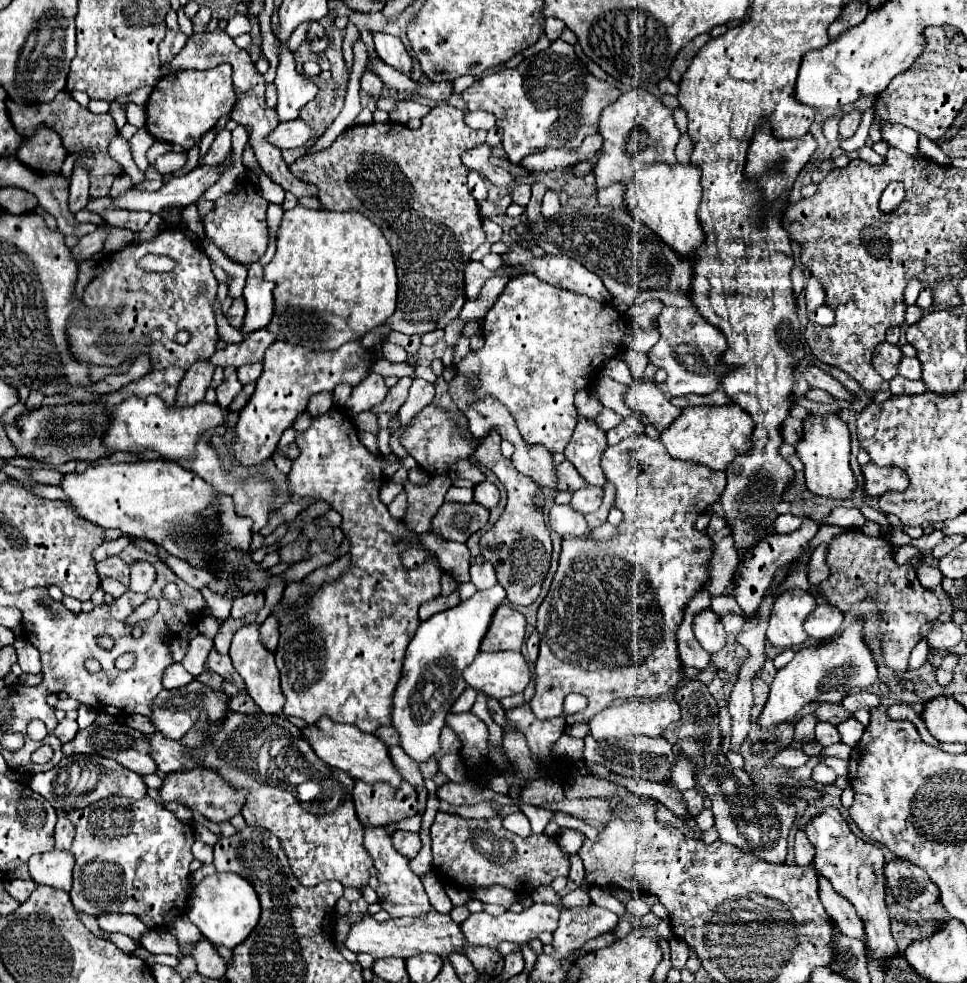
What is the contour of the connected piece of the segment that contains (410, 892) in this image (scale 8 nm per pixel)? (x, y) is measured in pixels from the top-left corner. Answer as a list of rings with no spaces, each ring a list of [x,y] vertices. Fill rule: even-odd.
[[[363,825],[365,835],[363,835],[363,845],[369,851],[369,855],[373,857],[373,865],[379,871],[377,873],[377,895],[379,895],[379,905],[391,915],[391,917],[423,917],[429,909],[431,903],[427,899],[427,893],[423,889],[423,883],[417,875],[413,875],[413,871],[409,869],[409,861],[395,851],[395,847],[391,845],[391,835],[385,831],[385,827],[381,829],[373,829],[369,825]]]

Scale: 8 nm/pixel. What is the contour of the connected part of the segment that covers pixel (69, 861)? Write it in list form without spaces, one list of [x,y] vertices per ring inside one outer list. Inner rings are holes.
[[[51,849],[49,853],[33,855],[29,859],[29,873],[37,885],[49,885],[53,889],[61,889],[69,893],[73,865],[75,865],[75,857],[71,851]]]

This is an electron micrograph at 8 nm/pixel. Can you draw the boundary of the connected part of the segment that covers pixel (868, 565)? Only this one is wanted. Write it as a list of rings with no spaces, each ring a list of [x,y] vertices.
[[[847,529],[841,535],[833,537],[827,543],[827,565],[831,569],[829,579],[825,579],[817,591],[827,599],[827,603],[835,605],[837,609],[841,609],[843,613],[849,611],[849,607],[857,601],[863,599],[875,599],[879,603],[879,615],[883,625],[879,627],[879,639],[881,639],[881,651],[883,651],[883,661],[889,669],[893,669],[897,675],[907,671],[907,663],[909,663],[909,653],[911,649],[921,641],[921,625],[927,621],[933,621],[941,615],[941,603],[932,591],[927,591],[921,587],[915,571],[911,567],[905,565],[897,565],[893,559],[895,551],[893,545],[889,541],[885,541],[883,537],[867,537],[861,529]]]

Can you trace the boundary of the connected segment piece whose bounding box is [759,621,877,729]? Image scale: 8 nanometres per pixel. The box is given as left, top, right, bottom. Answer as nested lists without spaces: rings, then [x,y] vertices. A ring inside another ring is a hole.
[[[863,621],[849,625],[841,637],[827,645],[813,645],[795,653],[793,661],[777,671],[769,699],[759,715],[759,727],[767,729],[775,723],[791,721],[799,711],[809,703],[841,703],[853,687],[869,687],[877,681],[877,667],[871,657],[871,651],[861,637]]]

